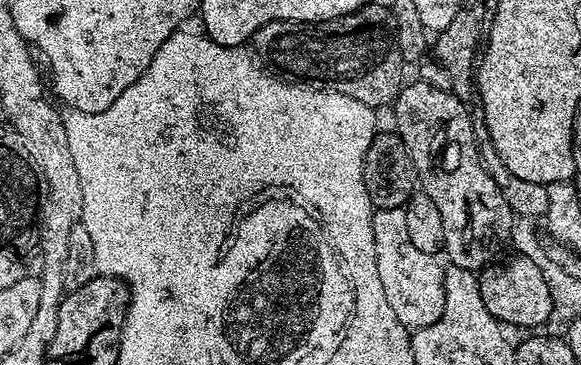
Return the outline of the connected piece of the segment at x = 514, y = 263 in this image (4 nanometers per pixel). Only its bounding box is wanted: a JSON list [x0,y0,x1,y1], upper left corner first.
[478,254,552,326]

